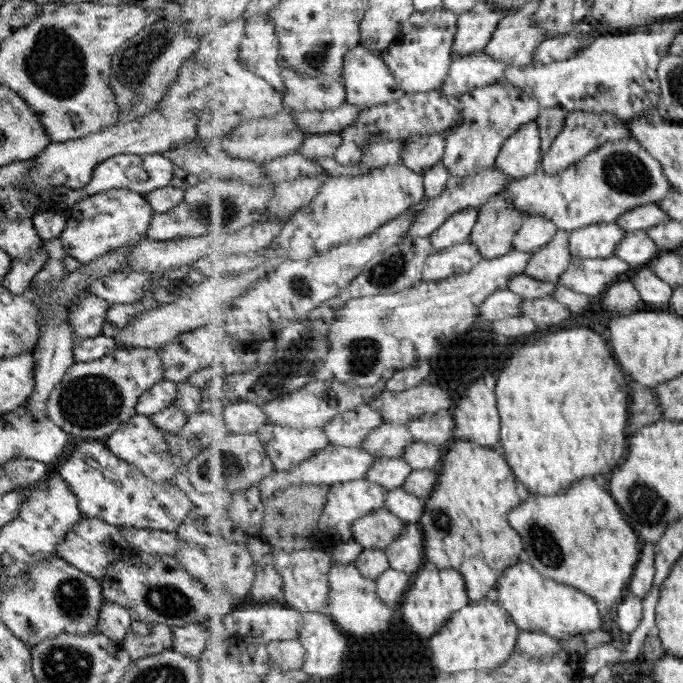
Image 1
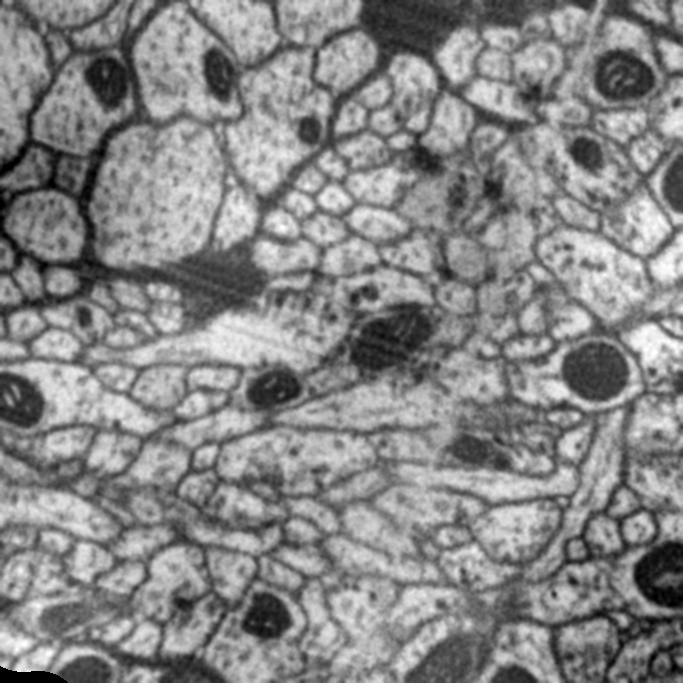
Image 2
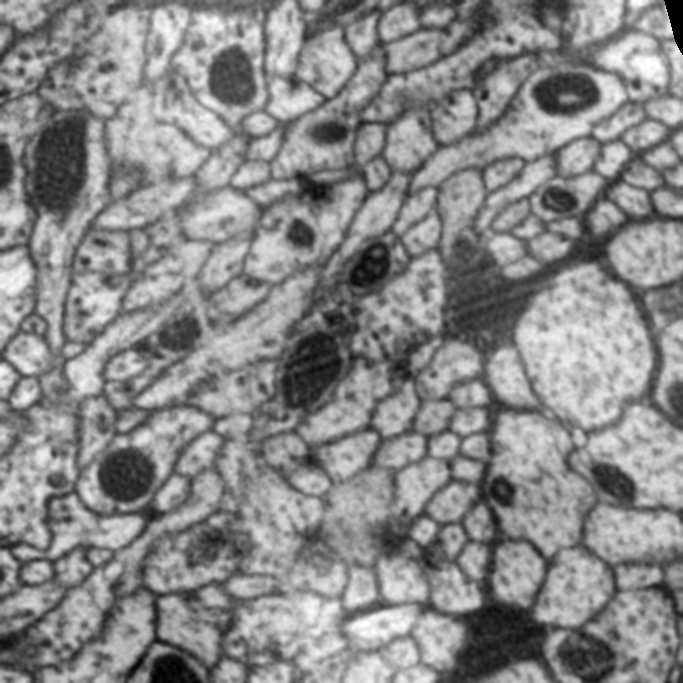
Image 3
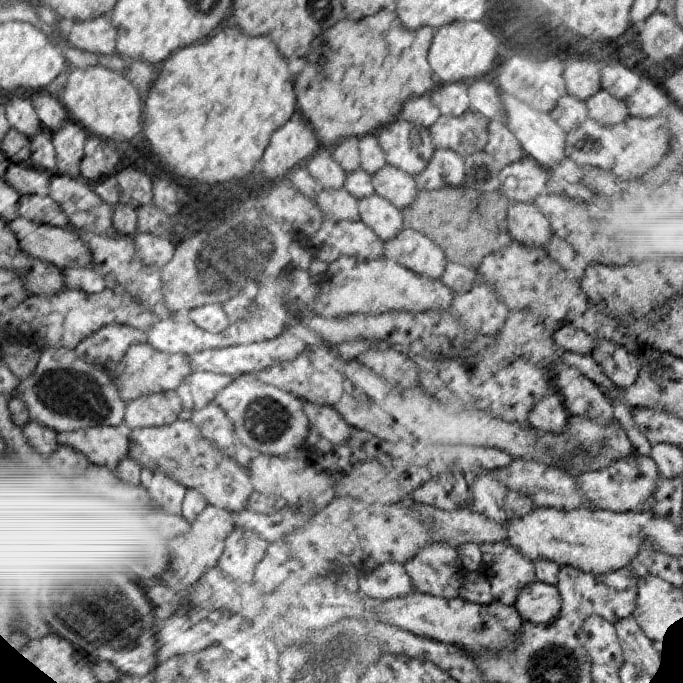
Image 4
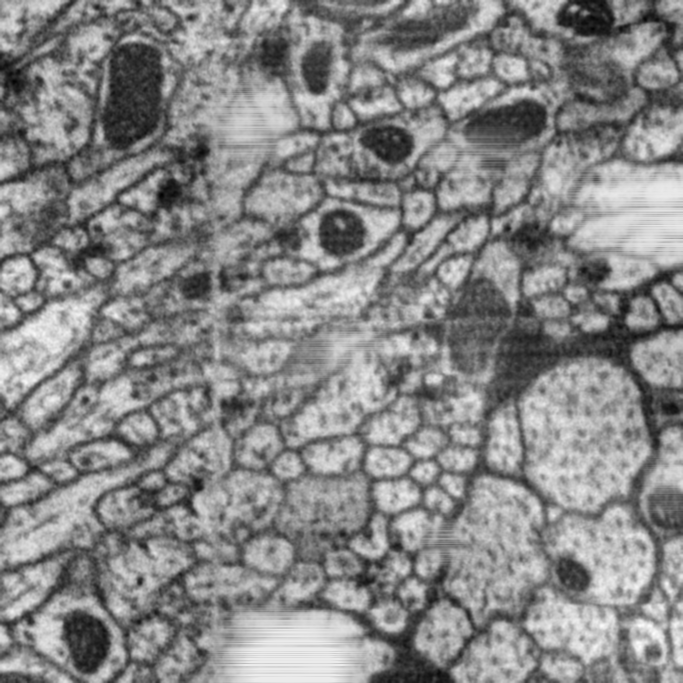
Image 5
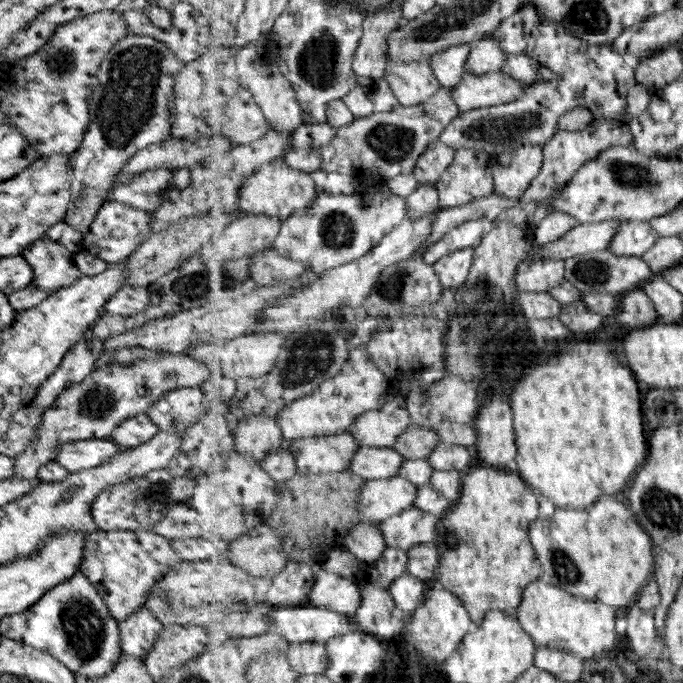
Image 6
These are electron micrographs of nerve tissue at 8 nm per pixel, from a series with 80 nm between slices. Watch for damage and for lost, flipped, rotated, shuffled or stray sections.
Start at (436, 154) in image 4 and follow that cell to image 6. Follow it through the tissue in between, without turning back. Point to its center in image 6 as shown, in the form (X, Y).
(367, 542)

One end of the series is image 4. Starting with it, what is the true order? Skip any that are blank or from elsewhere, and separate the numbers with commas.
4, 5, 6, 3, 2, 1

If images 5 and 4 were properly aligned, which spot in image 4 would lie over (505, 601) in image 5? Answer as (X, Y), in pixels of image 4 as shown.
(391, 39)

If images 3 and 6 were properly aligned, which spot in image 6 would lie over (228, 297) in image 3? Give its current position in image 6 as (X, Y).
(247, 264)

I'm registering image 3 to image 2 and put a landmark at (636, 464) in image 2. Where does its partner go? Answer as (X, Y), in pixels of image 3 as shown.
(34, 427)

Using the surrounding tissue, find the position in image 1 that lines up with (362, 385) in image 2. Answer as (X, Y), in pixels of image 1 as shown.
(307, 308)

